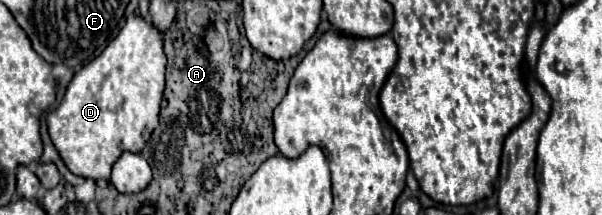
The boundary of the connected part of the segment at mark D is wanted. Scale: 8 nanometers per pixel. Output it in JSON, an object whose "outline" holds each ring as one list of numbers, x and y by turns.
{"outline":[[130,16,118,36,106,46,106,50,80,72,76,72,60,106,46,116,50,140,72,174,92,178,96,182,110,180,112,166,122,152,140,154,144,150,152,130,158,126,158,112,164,92,164,70,166,56,162,50,162,34,144,18]]}

